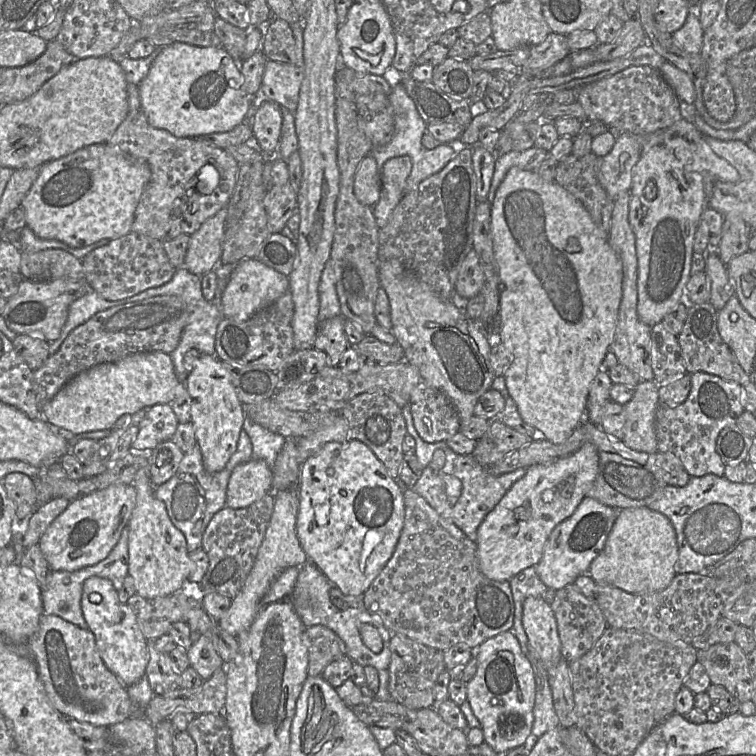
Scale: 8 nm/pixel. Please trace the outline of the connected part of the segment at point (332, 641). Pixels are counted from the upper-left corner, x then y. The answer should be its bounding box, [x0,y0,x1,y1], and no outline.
[303,625,346,677]

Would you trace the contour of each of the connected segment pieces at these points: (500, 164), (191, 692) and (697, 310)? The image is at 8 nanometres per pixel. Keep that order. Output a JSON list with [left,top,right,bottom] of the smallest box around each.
[[487,146,549,205],[145,665,226,727],[678,302,751,385]]

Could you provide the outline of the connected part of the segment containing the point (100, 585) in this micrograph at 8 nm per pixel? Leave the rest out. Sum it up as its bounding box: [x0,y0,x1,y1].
[81,576,149,687]

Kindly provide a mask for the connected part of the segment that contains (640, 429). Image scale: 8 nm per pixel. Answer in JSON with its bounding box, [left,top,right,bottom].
[622,381,660,453]

